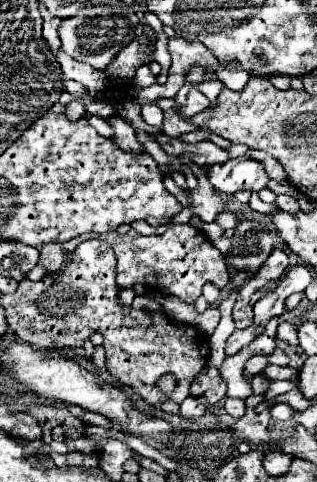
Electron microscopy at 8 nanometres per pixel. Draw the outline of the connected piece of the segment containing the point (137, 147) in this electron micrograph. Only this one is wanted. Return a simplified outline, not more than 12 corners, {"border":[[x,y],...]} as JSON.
{"border":[[111,117],[115,143],[127,153],[143,153],[135,129],[121,117]]}

